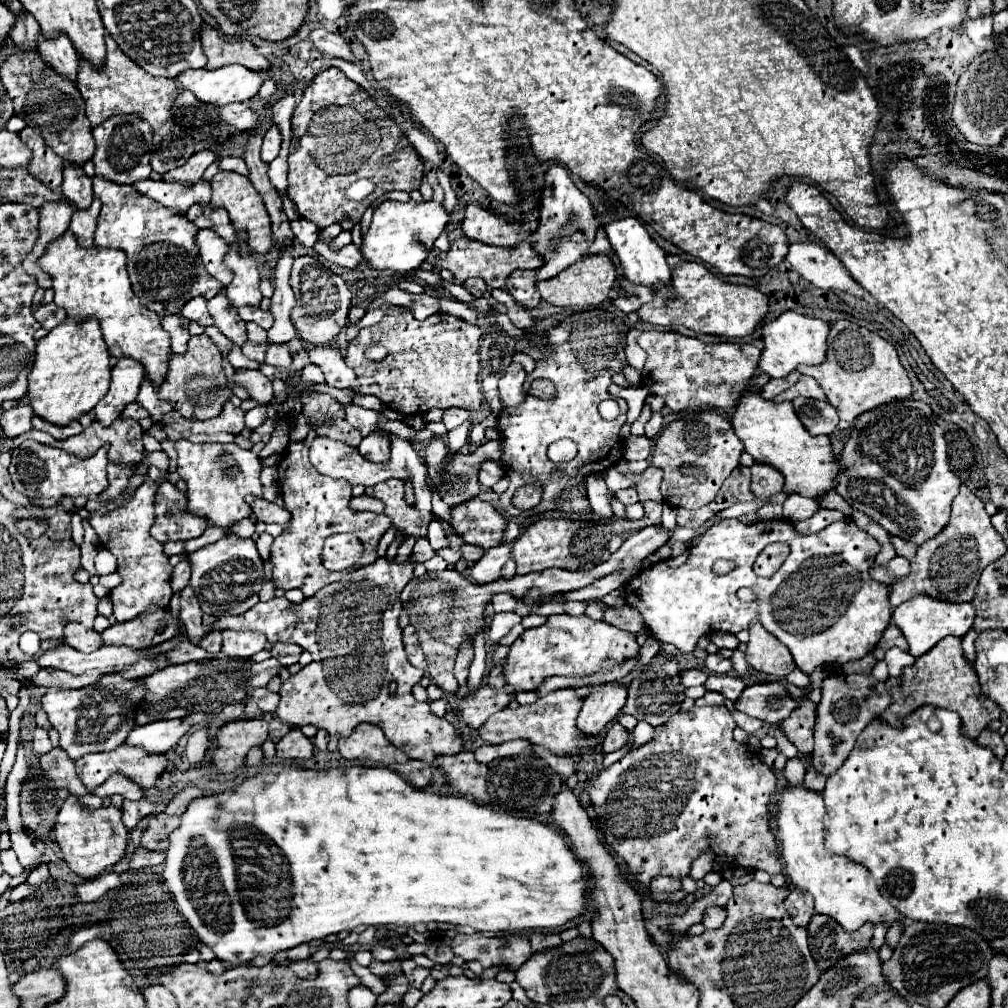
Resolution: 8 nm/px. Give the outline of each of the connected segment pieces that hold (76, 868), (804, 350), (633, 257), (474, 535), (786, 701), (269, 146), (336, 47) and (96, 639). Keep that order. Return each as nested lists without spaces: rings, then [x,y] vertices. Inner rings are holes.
[[[69,795],[57,815],[55,823],[55,837],[63,851],[63,859],[71,867],[73,873],[81,877],[95,877],[113,863],[117,863],[125,855],[127,847],[127,829],[121,821],[121,809],[107,807],[107,809],[89,809],[79,803],[75,795]]]
[[[785,311],[777,319],[765,323],[761,327],[761,333],[763,333],[763,353],[759,359],[759,371],[767,373],[769,377],[785,377],[801,363],[817,365],[819,361],[823,361],[827,351],[829,323],[815,317],[799,315],[795,311]]]
[[[617,217],[609,223],[605,223],[605,233],[607,233],[607,237],[611,241],[611,247],[613,247],[615,255],[619,257],[623,273],[629,281],[643,283],[651,291],[657,287],[657,283],[669,283],[671,269],[665,261],[665,251],[649,237],[645,227],[635,217]]]
[[[471,497],[465,503],[451,507],[451,527],[465,541],[479,547],[495,547],[501,543],[501,531],[505,529],[505,517],[495,511],[491,503],[483,503],[479,497]]]
[[[781,683],[749,685],[735,701],[737,711],[757,717],[769,725],[781,723],[795,709],[795,705],[797,701],[787,695]]]
[[[269,127],[269,131],[263,137],[263,147],[261,147],[261,159],[265,163],[271,163],[279,155],[279,145],[281,145],[281,133],[277,127]]]
[[[313,29],[309,33],[309,41],[315,45],[317,51],[329,57],[341,57],[341,59],[353,59],[353,53],[347,45],[347,41],[341,35],[335,35],[327,29]]]
[[[69,623],[65,627],[65,643],[83,651],[83,653],[91,653],[99,647],[103,647],[103,639],[101,639],[101,633],[95,631],[95,629],[87,629],[87,631],[79,631],[79,625],[75,623]]]

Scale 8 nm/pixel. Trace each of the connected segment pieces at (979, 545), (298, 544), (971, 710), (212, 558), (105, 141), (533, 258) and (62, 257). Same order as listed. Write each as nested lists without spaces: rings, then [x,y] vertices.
[[[961,485],[949,523],[943,527],[941,533],[919,545],[917,555],[911,559],[911,573],[889,585],[889,603],[891,607],[895,607],[907,601],[907,597],[913,597],[915,593],[927,593],[931,597],[955,603],[971,601],[975,597],[975,585],[981,571],[991,561],[999,559],[1005,551],[1007,547],[991,525],[983,501],[967,485]]]
[[[289,441],[279,463],[279,489],[285,501],[285,509],[291,513],[289,525],[271,547],[271,561],[275,565],[273,579],[281,589],[301,589],[305,597],[315,595],[321,587],[337,581],[343,573],[335,573],[323,567],[321,549],[329,535],[353,533],[363,543],[361,561],[371,563],[377,559],[377,545],[383,533],[391,527],[391,519],[383,513],[355,513],[349,509],[351,485],[343,479],[331,479],[319,473],[307,457],[305,441]]]
[[[945,637],[941,639],[933,649],[923,653],[921,657],[915,659],[915,663],[897,677],[887,679],[887,689],[891,691],[891,705],[881,713],[881,719],[887,721],[889,725],[899,725],[897,717],[903,717],[911,711],[915,711],[921,705],[935,705],[935,707],[947,707],[951,711],[957,711],[961,721],[963,721],[963,733],[975,739],[993,719],[999,719],[1001,709],[999,705],[987,701],[987,697],[981,693],[981,685],[977,681],[977,673],[973,665],[965,659],[963,649],[961,649],[961,639],[959,637]]]
[[[235,533],[223,535],[217,543],[189,553],[191,561],[191,587],[199,597],[203,613],[209,615],[239,615],[259,603],[259,591],[265,583],[263,559],[253,539],[241,539]]]
[[[137,113],[129,115],[113,115],[105,119],[101,125],[93,129],[97,153],[93,155],[95,175],[109,179],[119,185],[133,185],[135,181],[143,181],[151,175],[151,149],[153,149],[153,131],[147,121],[143,121]]]
[[[459,237],[451,243],[449,251],[445,251],[445,253],[439,251],[437,255],[433,255],[433,253],[435,253],[435,249],[429,249],[427,261],[439,269],[451,271],[455,275],[457,283],[463,283],[469,277],[481,277],[489,289],[495,289],[495,285],[499,285],[499,287],[505,285],[507,275],[515,269],[537,269],[539,265],[543,265],[543,259],[533,251],[533,247],[527,241],[523,241],[515,247],[497,247],[497,245],[473,241],[469,237]]]
[[[65,231],[47,245],[37,263],[47,275],[51,275],[55,303],[63,307],[69,317],[99,319],[103,339],[111,355],[139,359],[145,365],[145,377],[149,377],[155,385],[163,381],[171,353],[169,337],[161,327],[161,317],[143,307],[135,297],[127,277],[127,257],[121,249],[99,249],[95,245],[81,247],[77,237],[71,231]]]

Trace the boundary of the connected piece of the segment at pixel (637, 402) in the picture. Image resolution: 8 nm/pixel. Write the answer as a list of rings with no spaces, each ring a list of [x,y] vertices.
[[[612,383],[609,386],[609,393],[616,395],[618,398],[624,398],[628,404],[627,422],[633,423],[640,415],[644,401],[650,395],[649,389],[645,386],[632,386],[629,388],[619,387],[619,385]]]

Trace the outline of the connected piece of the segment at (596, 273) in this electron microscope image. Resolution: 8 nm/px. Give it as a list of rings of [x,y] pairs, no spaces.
[[[587,255],[581,261],[567,267],[565,271],[561,271],[559,275],[547,281],[537,281],[535,287],[541,293],[541,299],[545,299],[547,303],[565,307],[571,311],[583,311],[583,309],[599,307],[609,297],[609,291],[613,289],[615,279],[617,279],[615,265],[607,255]]]

